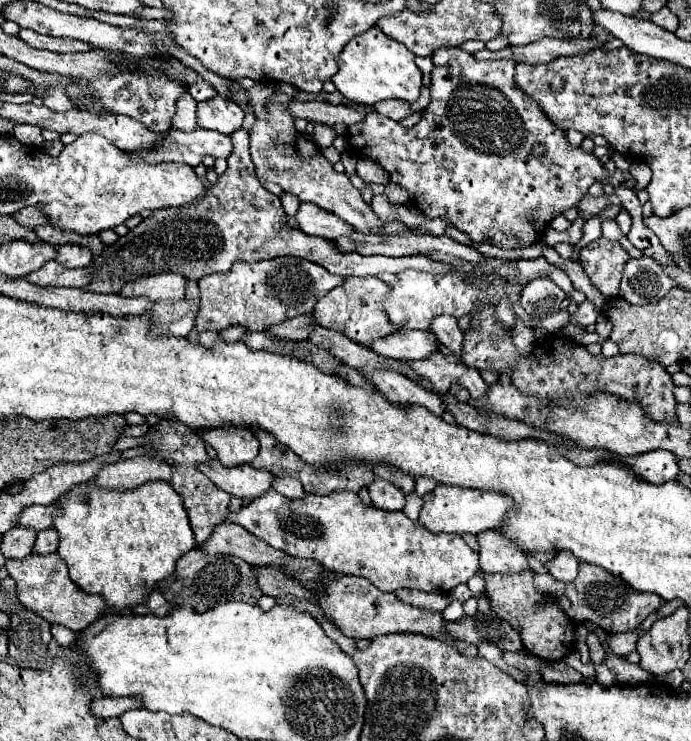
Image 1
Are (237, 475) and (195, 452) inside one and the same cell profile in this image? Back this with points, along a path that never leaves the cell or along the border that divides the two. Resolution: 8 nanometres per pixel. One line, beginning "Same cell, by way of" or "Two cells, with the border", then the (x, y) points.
Two cells, with the border (210, 459), (200, 463), (197, 466), (197, 470), (207, 476), (209, 480), (212, 480), (213, 484), (216, 484), (221, 490), (231, 494), (232, 497)

